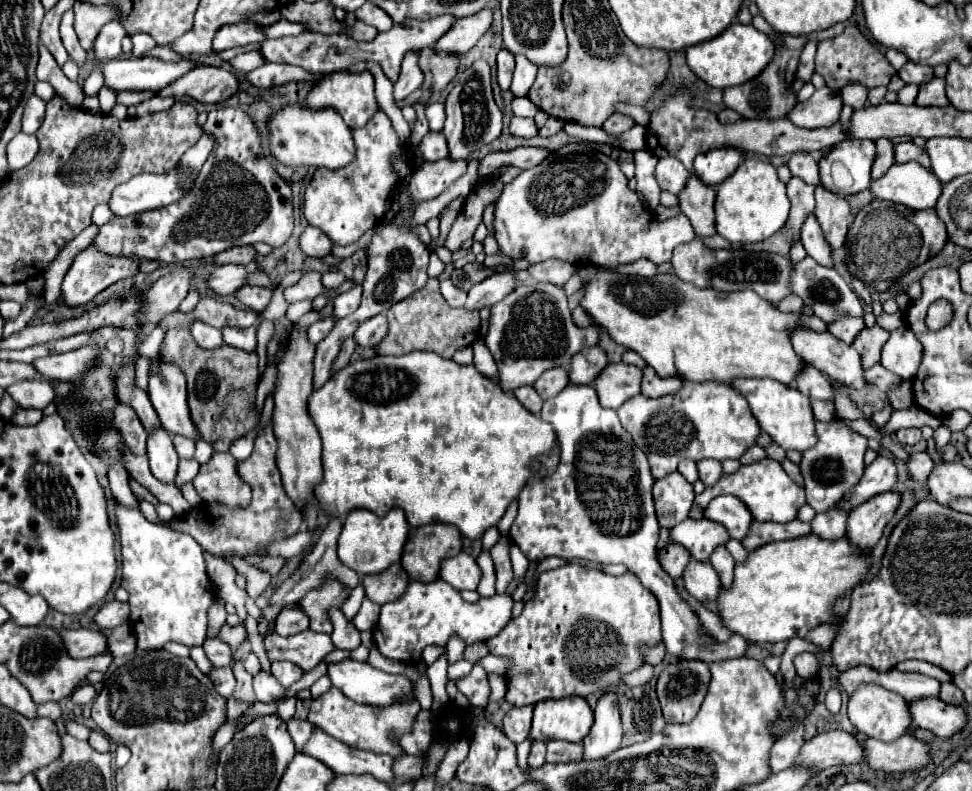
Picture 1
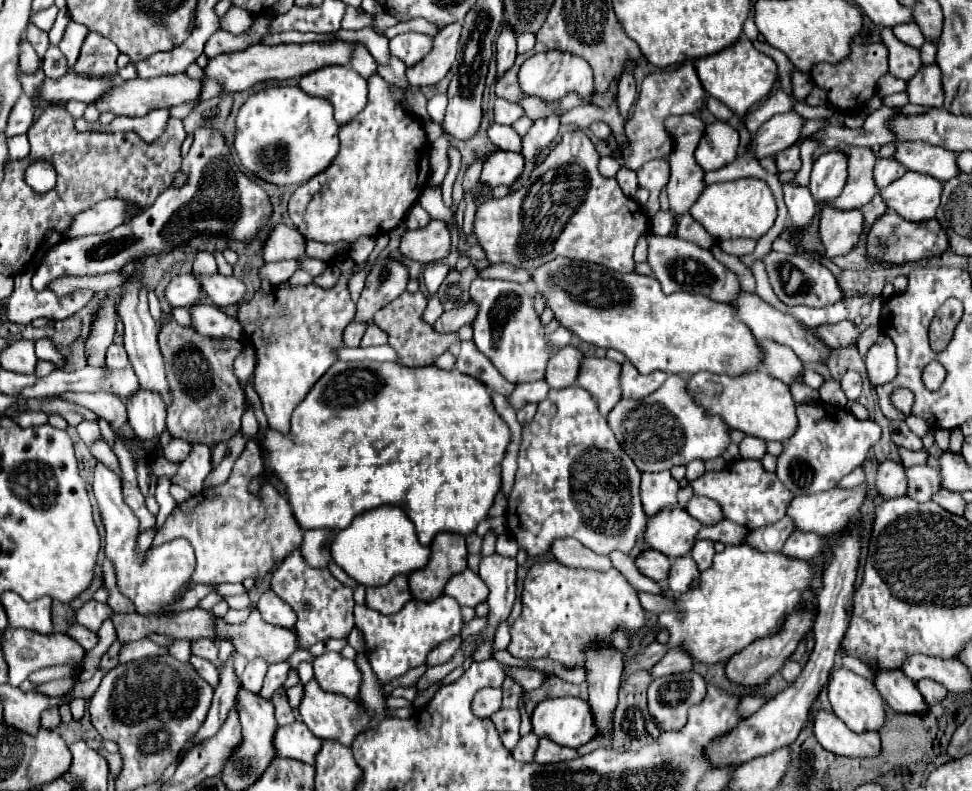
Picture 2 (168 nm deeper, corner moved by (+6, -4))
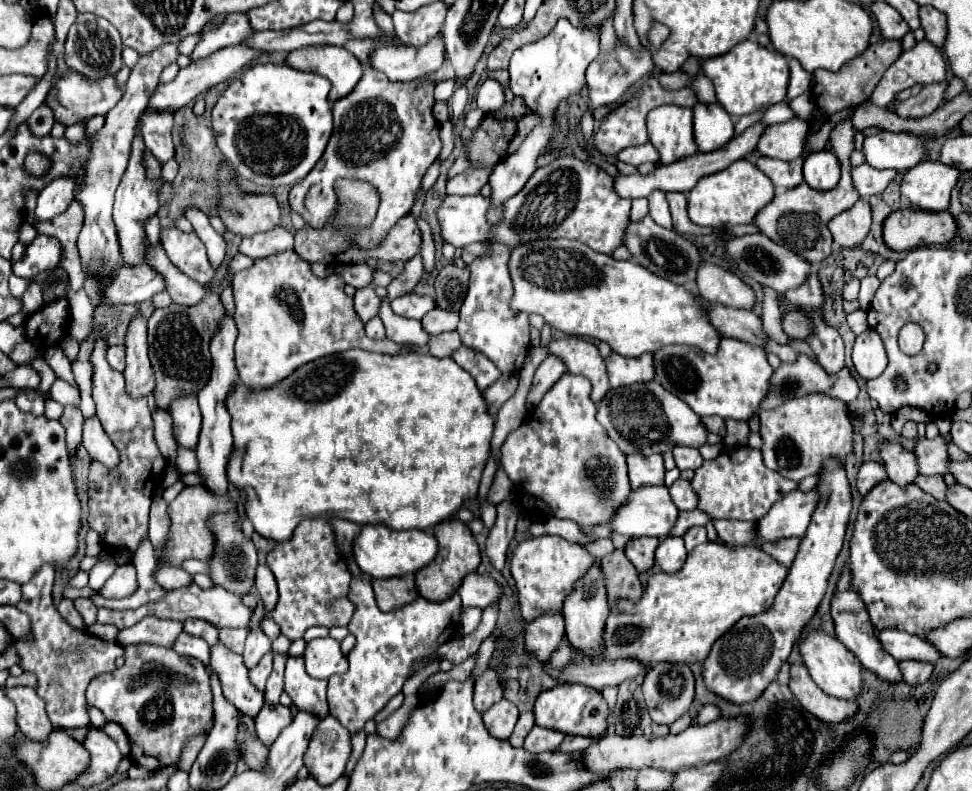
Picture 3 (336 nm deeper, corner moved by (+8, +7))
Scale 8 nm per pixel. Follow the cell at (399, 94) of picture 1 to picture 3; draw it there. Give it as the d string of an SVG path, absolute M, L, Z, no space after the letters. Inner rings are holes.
M440 1L420 7L416 11L394 11L392 21L396 27L396 35L404 45L422 47L430 39L434 39L442 31L444 15L448 7Z

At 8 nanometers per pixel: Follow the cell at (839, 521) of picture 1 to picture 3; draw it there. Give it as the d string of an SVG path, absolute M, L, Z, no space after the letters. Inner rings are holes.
M788 537L788 539L776 539L776 541L766 541L762 545L762 549L772 555L776 561L784 563L786 567L792 565L796 553L798 553L798 545L800 545L800 537Z

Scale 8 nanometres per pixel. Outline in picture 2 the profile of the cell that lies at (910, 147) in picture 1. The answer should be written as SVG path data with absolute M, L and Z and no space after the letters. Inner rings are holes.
M882 158L876 162L874 166L874 184L878 188L878 192L882 188L886 188L890 182L898 180L898 176L902 176L906 170L892 158Z

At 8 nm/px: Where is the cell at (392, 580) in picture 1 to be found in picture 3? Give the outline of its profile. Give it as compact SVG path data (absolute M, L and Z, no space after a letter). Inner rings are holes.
M404 575L400 579L372 579L372 587L380 611L392 611L418 597L414 575Z

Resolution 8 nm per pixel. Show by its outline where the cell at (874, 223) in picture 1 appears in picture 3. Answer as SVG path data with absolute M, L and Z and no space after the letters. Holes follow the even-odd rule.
M912 207L898 209L884 219L882 237L894 251L906 251L920 245L942 245L956 235L956 221L948 211L926 213Z

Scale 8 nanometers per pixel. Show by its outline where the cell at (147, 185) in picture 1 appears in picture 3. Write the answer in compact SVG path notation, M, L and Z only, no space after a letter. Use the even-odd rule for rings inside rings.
M76 201L70 203L70 207L64 213L60 213L56 219L50 219L44 223L34 223L34 227L42 235L52 235L52 237L60 239L66 247L68 261L80 261L78 249L76 249L78 233L84 227L84 207L80 207L80 203L76 203Z

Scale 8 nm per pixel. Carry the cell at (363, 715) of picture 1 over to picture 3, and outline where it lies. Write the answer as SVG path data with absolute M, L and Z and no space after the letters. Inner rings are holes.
M288 657L286 675L284 675L284 691L290 695L292 703L306 713L324 719L328 715L326 705L326 681L312 679L304 669L302 657Z

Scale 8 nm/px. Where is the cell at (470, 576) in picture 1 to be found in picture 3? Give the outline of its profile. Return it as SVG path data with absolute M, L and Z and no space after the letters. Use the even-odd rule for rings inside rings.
M468 573L462 579L460 587L458 587L458 595L462 597L464 607L480 607L480 609L484 609L484 607L488 607L488 603L500 601L502 589L488 575Z

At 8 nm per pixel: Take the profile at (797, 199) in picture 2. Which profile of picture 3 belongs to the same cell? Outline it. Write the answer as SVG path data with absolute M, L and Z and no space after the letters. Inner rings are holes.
M760 157L756 167L766 173L776 191L786 191L786 189L794 189L798 185L804 183L804 175L802 175L802 159L794 159L794 161L780 161L780 159L770 159L770 157Z

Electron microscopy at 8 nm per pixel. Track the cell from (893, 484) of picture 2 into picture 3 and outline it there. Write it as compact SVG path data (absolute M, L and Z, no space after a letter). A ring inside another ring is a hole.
M868 461L868 463L864 463L864 465L860 467L860 471L858 471L858 477L856 477L858 491L860 491L862 495L866 495L874 485L878 485L878 483L882 483L882 481L886 481L886 479L888 479L888 473L886 473L884 465L878 463L878 461Z

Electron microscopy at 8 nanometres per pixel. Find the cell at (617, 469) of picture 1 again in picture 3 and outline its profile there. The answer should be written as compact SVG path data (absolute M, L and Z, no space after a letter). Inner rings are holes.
M566 373L544 395L540 405L528 413L526 421L508 435L502 445L502 467L518 495L528 493L534 499L544 501L546 517L572 519L582 527L610 525L616 511L626 503L630 495L626 455L608 437L604 427L596 421L596 403L590 399L592 383L580 375Z

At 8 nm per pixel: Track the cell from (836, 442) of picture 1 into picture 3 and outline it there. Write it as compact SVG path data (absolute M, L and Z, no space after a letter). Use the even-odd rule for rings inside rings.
M808 393L804 397L788 399L776 409L760 411L760 435L764 441L764 465L796 483L808 475L820 475L828 459L844 463L854 449L854 429L848 405L842 399L824 393Z

